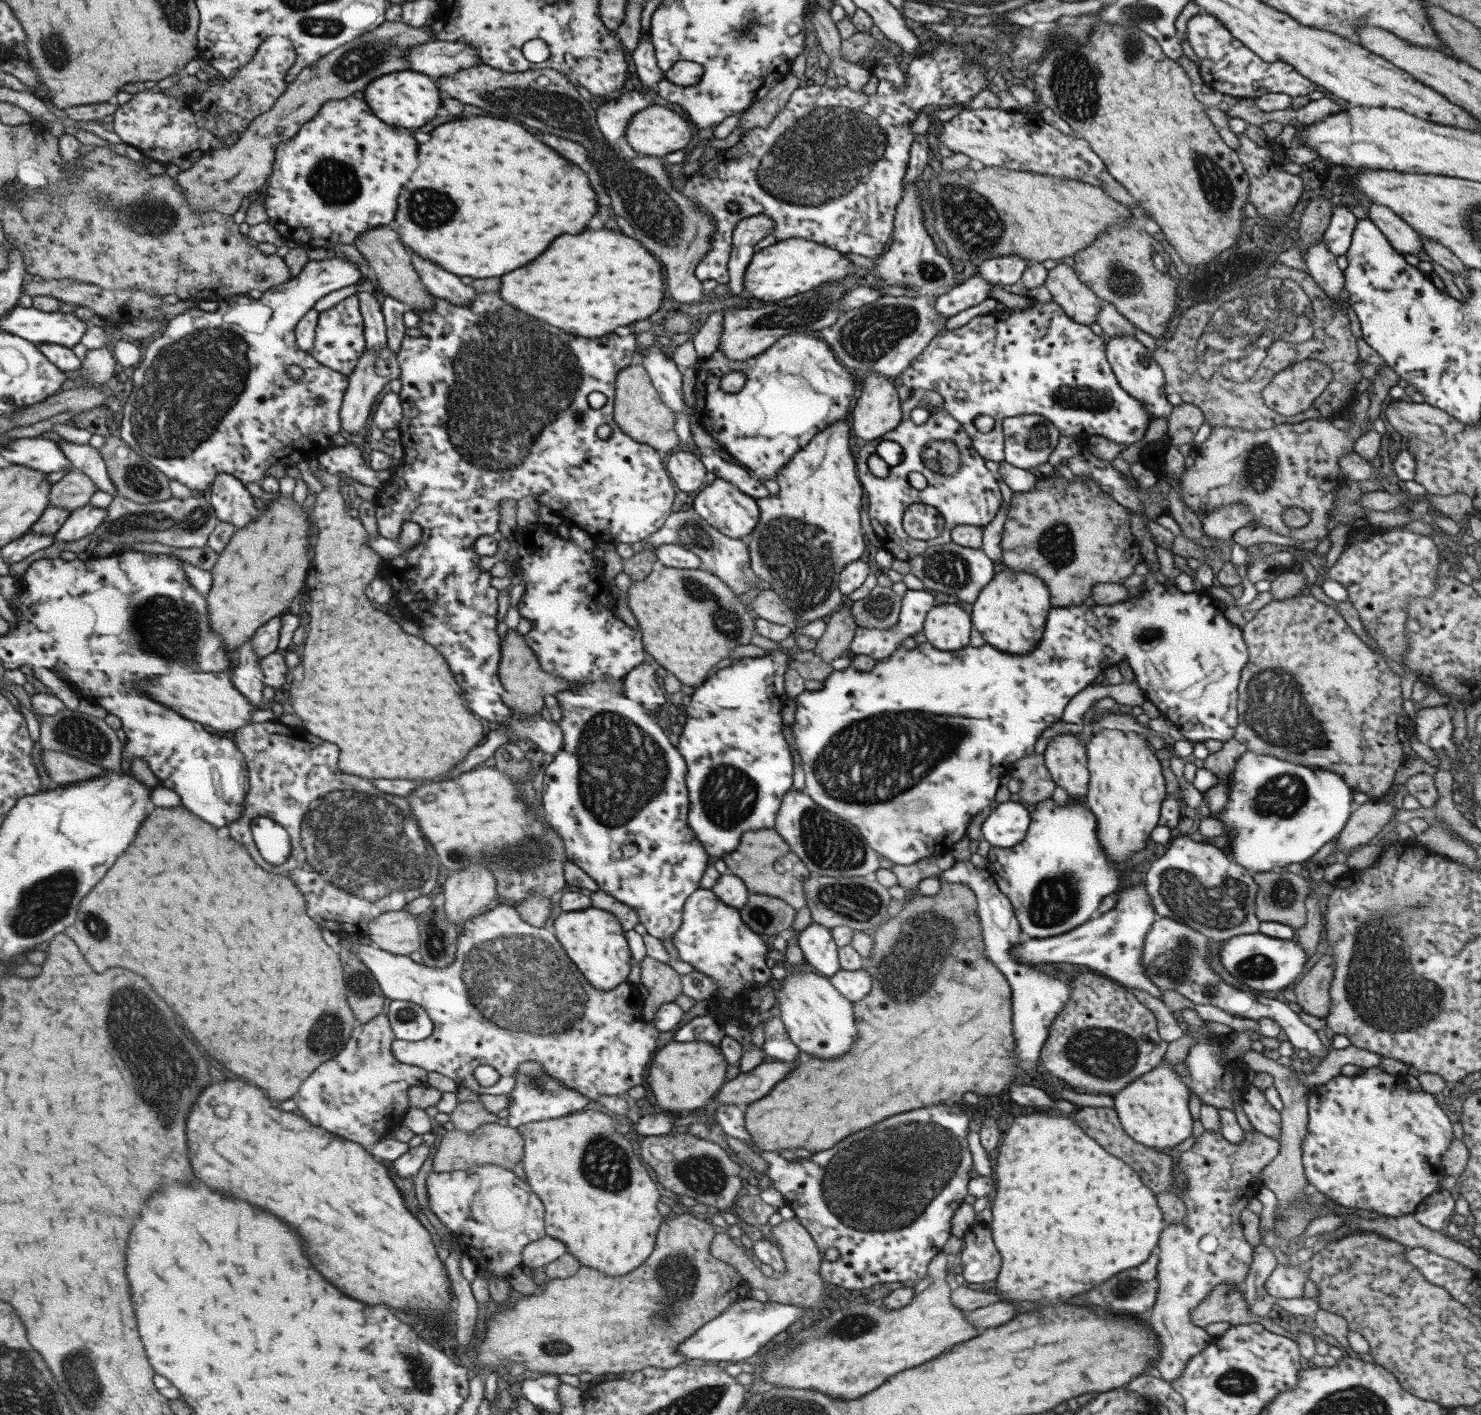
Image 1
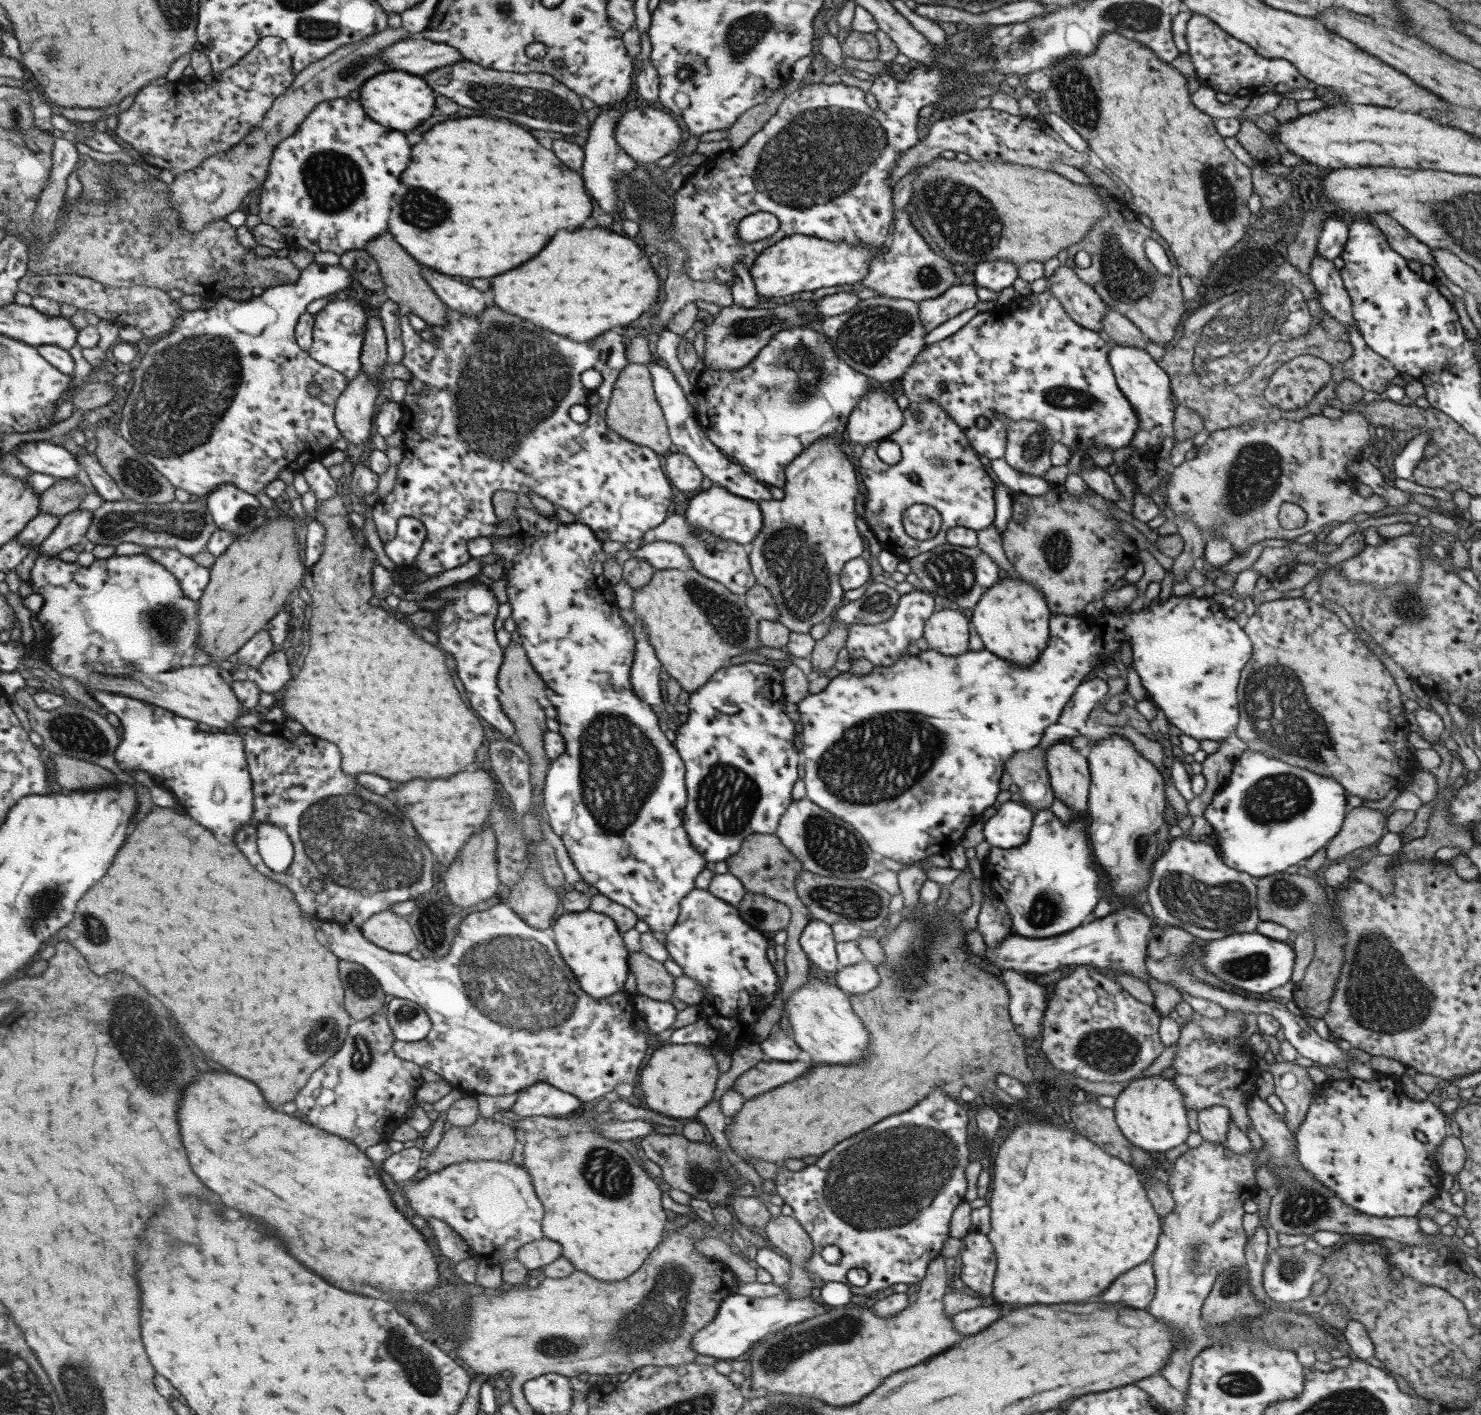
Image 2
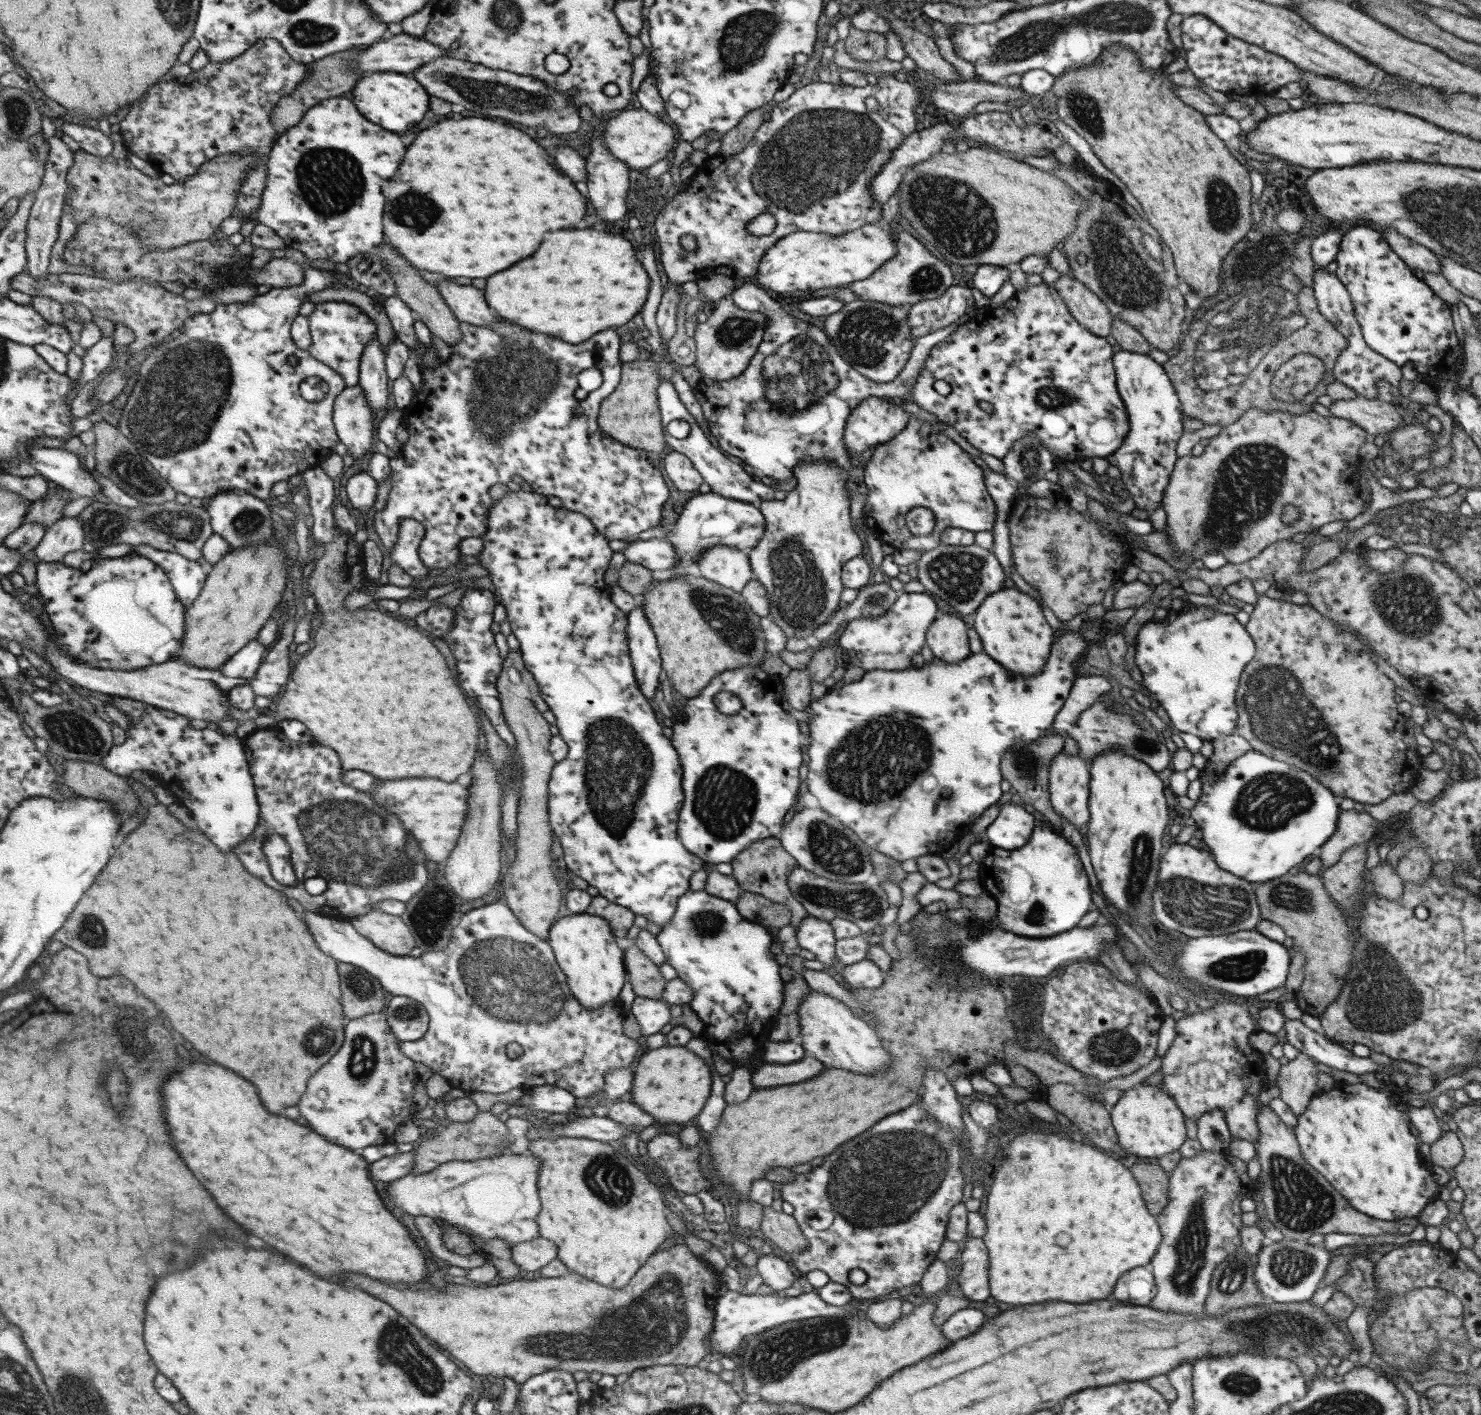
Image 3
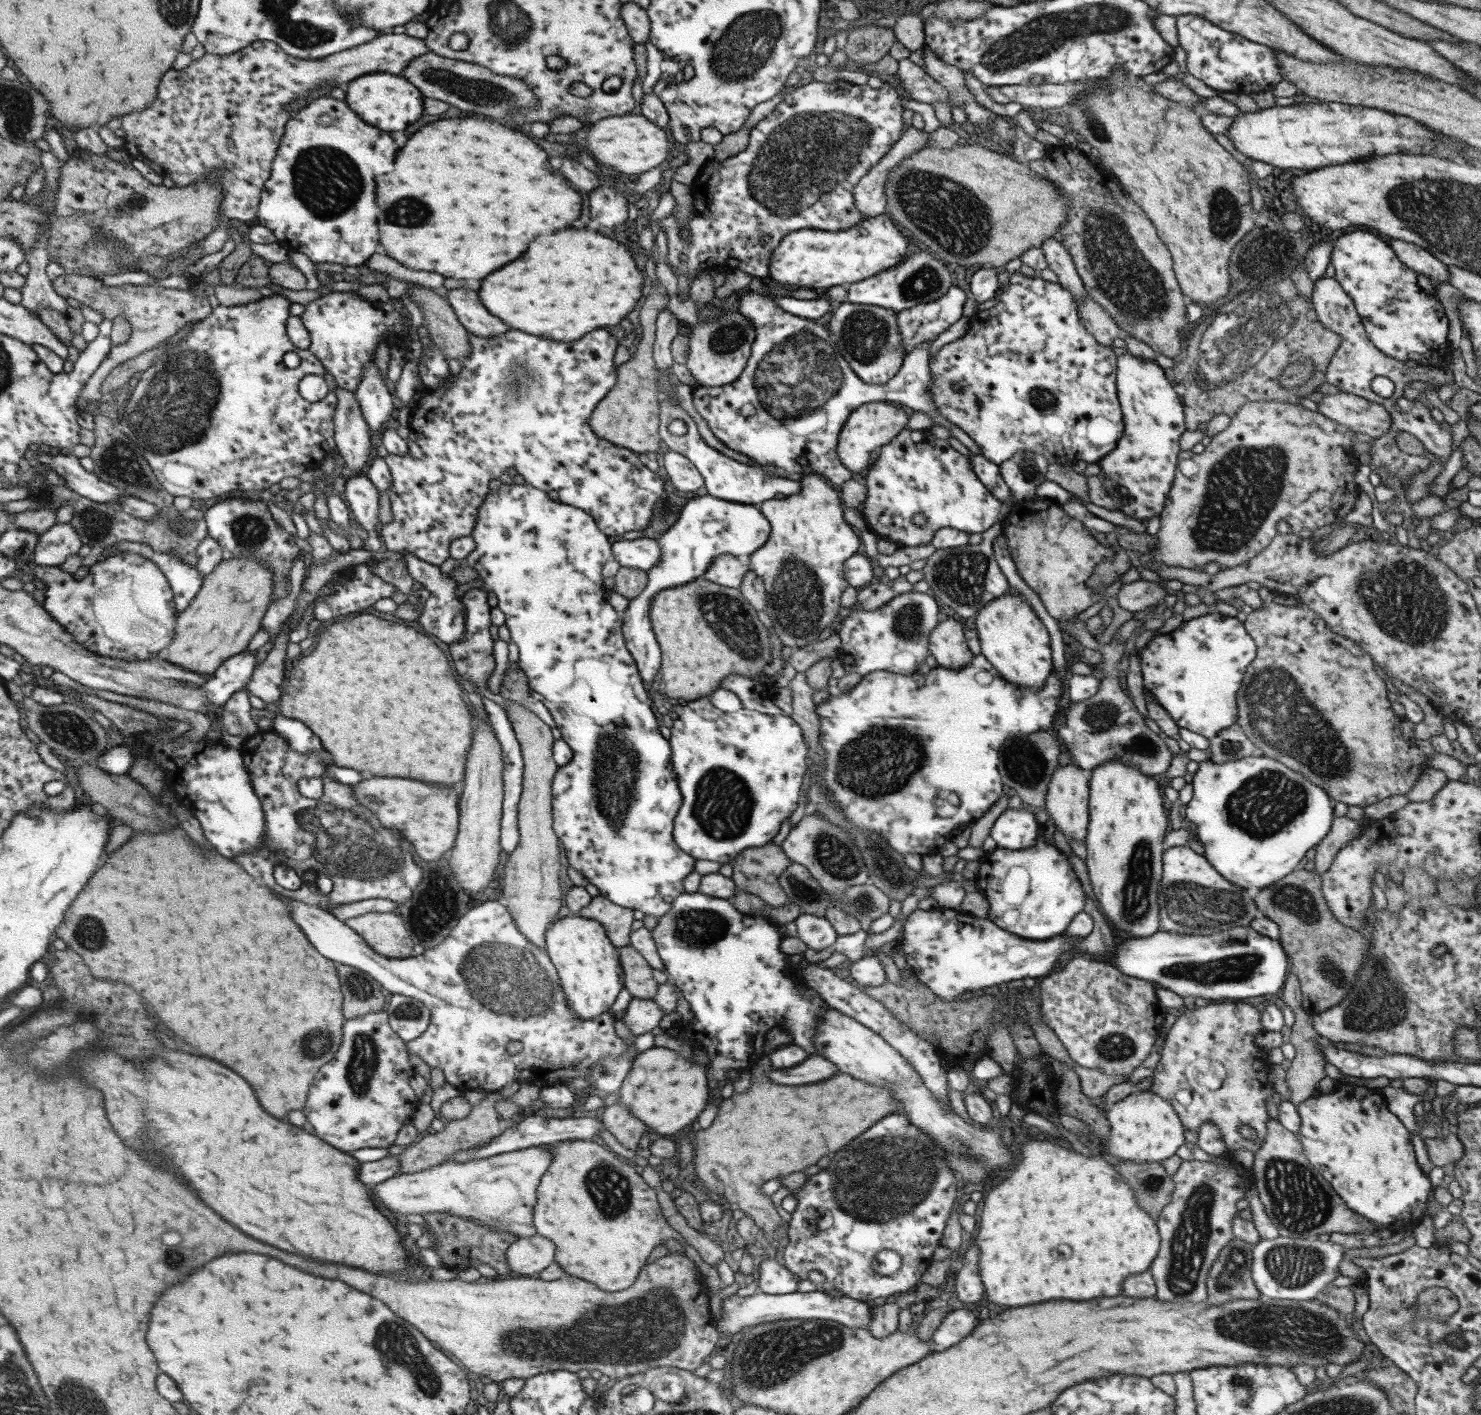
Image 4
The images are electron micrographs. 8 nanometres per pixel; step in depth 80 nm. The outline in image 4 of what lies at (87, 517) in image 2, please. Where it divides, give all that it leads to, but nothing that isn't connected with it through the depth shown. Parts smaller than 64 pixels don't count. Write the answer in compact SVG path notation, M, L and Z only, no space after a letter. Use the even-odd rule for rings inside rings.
M57 523L40 535L31 564L59 567L71 554L77 554L83 544L73 523Z

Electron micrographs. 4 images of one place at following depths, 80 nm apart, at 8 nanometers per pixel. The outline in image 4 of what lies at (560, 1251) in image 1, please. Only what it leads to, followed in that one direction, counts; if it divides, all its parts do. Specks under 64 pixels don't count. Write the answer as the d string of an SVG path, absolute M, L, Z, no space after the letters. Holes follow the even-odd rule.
M544 1236L517 1237L506 1249L508 1267L521 1276L535 1276L554 1261L554 1244Z

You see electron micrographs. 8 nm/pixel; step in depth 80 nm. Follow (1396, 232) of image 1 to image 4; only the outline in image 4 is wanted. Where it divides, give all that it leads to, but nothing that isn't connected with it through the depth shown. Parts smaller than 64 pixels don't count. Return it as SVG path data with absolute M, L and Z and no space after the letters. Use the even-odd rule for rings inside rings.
M1391 240L1389 246L1395 256L1415 274L1425 275L1431 281L1448 283L1447 266L1429 251L1411 243L1401 242L1401 240Z

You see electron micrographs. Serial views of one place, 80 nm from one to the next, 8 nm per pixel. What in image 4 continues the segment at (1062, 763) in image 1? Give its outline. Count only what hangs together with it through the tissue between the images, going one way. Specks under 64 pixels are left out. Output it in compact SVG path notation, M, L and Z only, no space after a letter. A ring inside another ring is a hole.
M1073 763L1063 766L1057 765L1052 772L1044 800L1044 808L1054 826L1066 838L1071 836L1075 840L1084 840L1088 825L1088 780L1083 769Z

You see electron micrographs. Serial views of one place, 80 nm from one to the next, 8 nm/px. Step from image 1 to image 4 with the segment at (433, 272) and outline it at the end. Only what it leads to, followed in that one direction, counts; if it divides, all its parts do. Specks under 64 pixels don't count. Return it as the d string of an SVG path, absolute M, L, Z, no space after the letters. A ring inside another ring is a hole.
M469 288L447 289L447 302L455 313L456 319L467 332L483 338L492 339L507 330L501 320L491 316L477 298L477 292Z

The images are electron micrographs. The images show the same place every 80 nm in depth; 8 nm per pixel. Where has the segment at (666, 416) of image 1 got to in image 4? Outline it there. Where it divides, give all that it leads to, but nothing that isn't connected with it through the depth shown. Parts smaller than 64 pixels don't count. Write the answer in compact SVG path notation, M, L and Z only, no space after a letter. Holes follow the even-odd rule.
M657 283L657 290L645 298L639 310L641 335L637 347L630 351L630 359L615 368L616 381L609 392L595 405L591 411L589 424L596 437L609 441L615 446L626 448L634 453L656 452L659 449L658 435L658 401L656 392L655 364L652 357L652 342L654 341L654 322L657 313L665 306L669 297L665 289Z

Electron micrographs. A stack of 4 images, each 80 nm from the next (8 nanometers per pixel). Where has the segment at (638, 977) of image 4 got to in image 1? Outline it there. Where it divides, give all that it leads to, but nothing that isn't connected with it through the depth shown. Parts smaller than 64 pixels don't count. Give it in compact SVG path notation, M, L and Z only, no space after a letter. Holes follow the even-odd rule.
M648 956L639 963L640 983L647 988L647 998L642 1006L642 1016L651 1021L656 1008L668 1003L682 994L680 975L667 963L659 962Z

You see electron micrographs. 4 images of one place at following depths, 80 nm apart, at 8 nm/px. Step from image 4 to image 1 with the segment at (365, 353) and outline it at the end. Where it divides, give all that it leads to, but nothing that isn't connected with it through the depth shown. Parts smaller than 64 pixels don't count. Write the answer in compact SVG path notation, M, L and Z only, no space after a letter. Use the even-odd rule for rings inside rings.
M355 294L347 296L325 311L318 312L314 343L309 352L319 364L349 378L349 374L357 367L357 360L365 350L365 344L365 325L362 321L358 297Z

